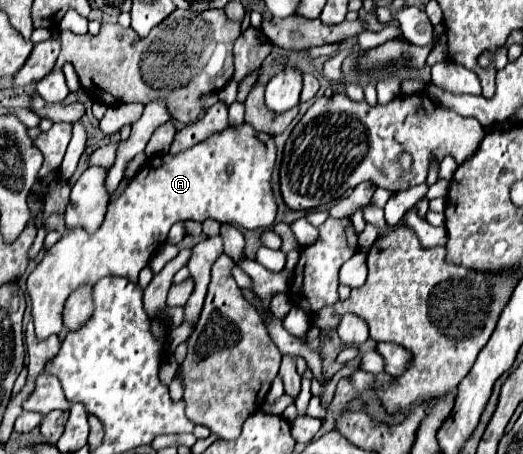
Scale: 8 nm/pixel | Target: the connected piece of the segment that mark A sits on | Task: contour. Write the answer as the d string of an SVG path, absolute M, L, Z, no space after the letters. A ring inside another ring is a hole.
M243 123L239 127L229 127L223 133L211 135L209 139L193 145L191 149L179 153L179 155L155 155L151 161L147 159L141 171L129 181L129 185L119 193L117 199L109 203L107 215L103 225L89 235L83 227L75 227L67 231L61 241L57 241L51 249L45 251L41 263L33 269L33 273L27 279L27 291L31 293L33 301L33 321L35 321L35 333L43 335L41 339L49 335L61 335L63 323L61 323L61 307L75 291L75 287L83 283L97 283L99 279L107 275L125 277L131 283L137 283L137 275L143 267L149 265L149 259L157 247L161 247L167 239L167 233L173 223L177 221L205 221L215 219L219 223L239 225L243 229L267 229L275 221L275 197L271 193L271 173L275 167L275 149L267 155L265 143L259 141L257 131ZM227 165L233 167L233 173L227 173Z

